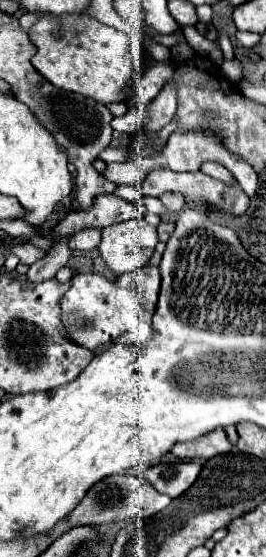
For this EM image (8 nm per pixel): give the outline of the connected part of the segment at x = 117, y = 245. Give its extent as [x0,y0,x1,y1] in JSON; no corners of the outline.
[101,220,157,276]

